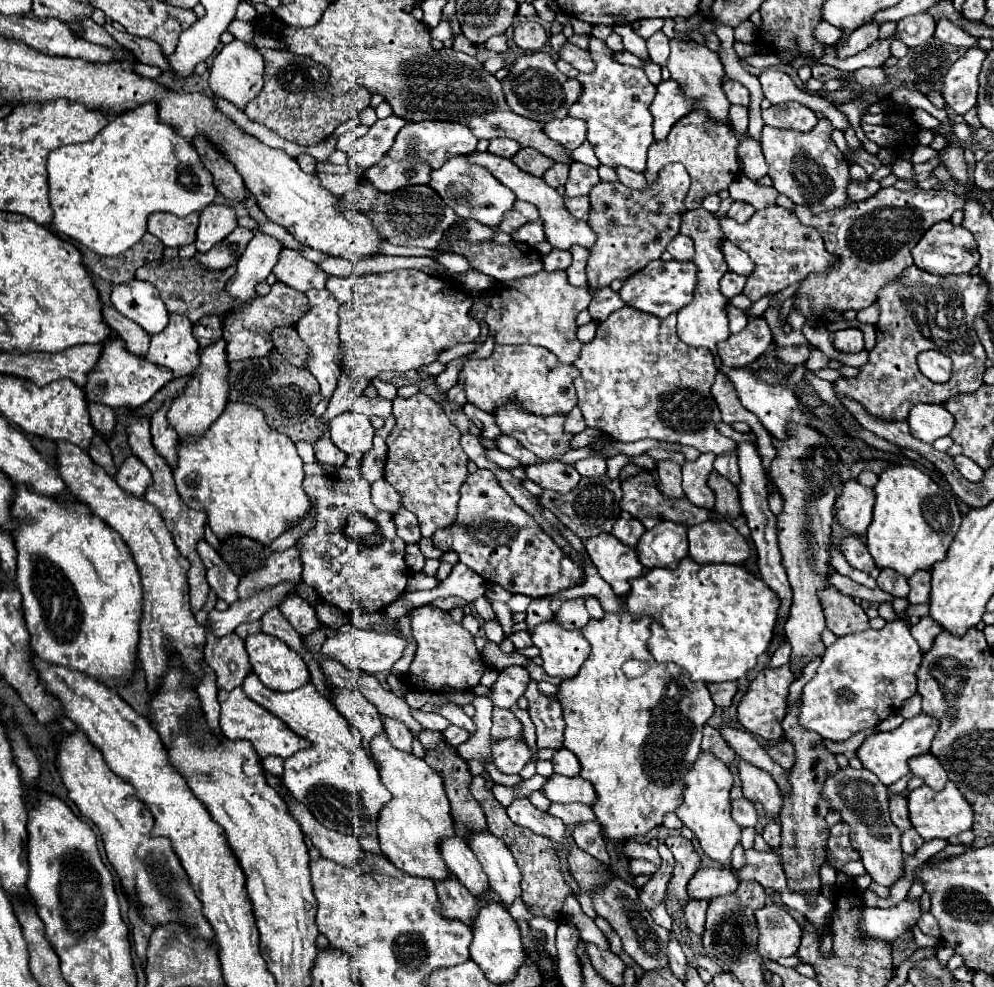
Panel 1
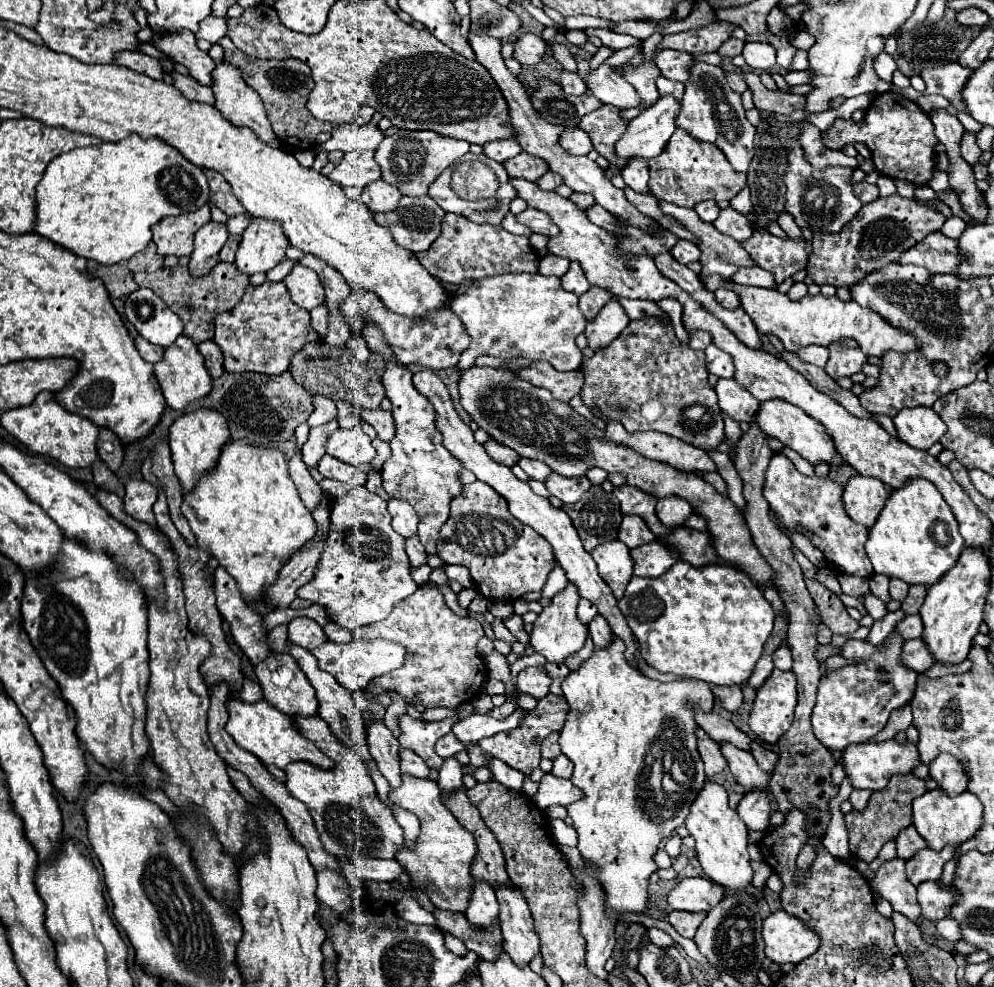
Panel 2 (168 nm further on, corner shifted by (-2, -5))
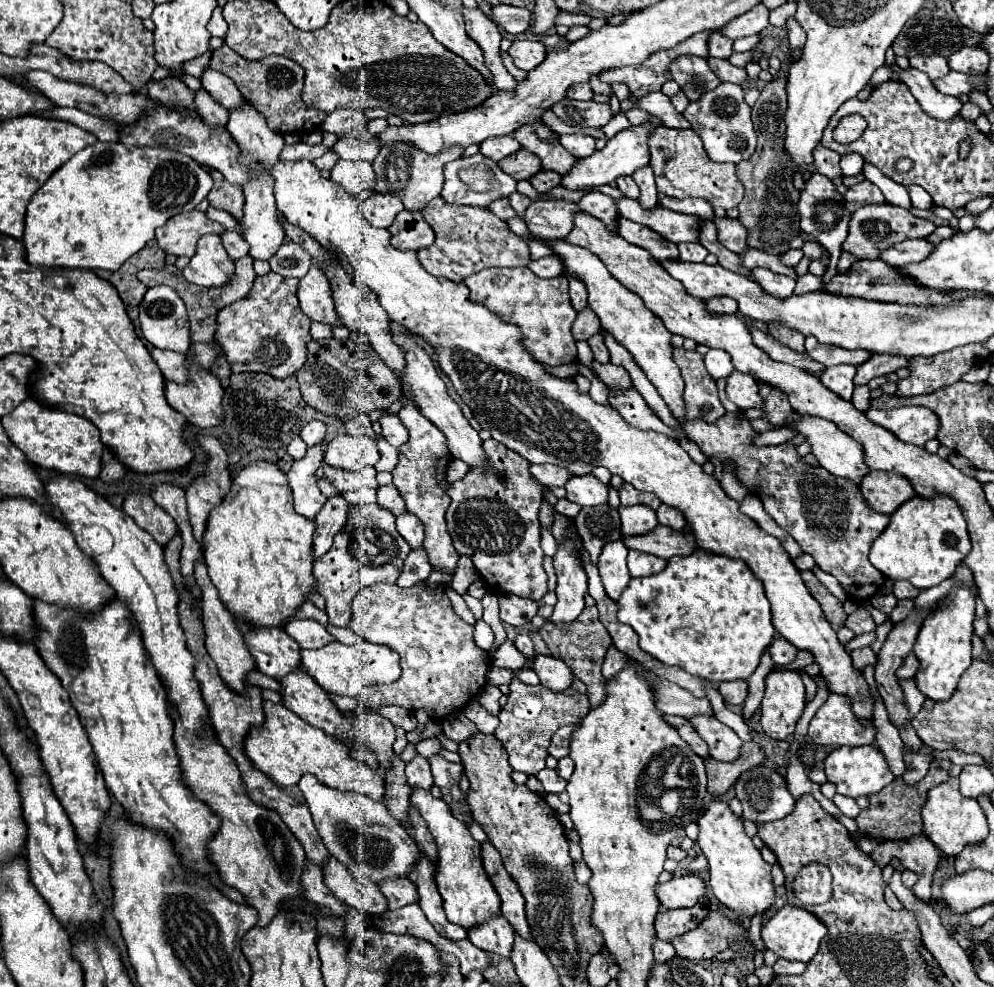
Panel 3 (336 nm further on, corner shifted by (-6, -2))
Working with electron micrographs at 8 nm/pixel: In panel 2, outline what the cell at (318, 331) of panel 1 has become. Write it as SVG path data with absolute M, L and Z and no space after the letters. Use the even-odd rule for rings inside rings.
M315 398L313 400L313 414L307 418L307 424L313 428L313 426L321 426L321 424L327 424L329 420L333 420L337 416L337 408L335 408L335 402L329 400L329 398Z

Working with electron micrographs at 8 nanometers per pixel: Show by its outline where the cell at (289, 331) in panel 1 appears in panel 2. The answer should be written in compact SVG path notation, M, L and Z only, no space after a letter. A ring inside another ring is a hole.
M323 340L315 344L307 344L299 354L293 356L289 372L293 374L295 382L301 384L313 396L327 396L331 400L345 400L361 410L375 410L379 408L381 400L385 398L385 388L381 384L379 374L371 366L359 364L349 348L329 346Z

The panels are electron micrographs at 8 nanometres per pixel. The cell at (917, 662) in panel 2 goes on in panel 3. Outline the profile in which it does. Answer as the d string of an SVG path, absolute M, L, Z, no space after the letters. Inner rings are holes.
M909 653L909 655L903 659L901 667L897 669L897 677L899 677L899 679L909 679L909 677L913 677L913 675L917 673L917 665L919 665L919 661L915 659L913 653Z

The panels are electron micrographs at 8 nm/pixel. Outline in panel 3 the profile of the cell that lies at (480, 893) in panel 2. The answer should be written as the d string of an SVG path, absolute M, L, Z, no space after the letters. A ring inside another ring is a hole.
M501 913L491 915L489 921L469 929L469 941L473 945L477 945L483 951L493 951L505 957L511 955L513 937L515 937L515 931L509 925L509 921L503 919Z

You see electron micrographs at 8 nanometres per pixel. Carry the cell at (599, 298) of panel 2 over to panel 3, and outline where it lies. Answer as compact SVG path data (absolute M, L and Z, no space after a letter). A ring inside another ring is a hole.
M585 307L585 309L577 315L577 319L575 319L575 323L573 323L573 337L575 337L575 341L581 341L581 339L587 341L587 339L593 337L599 329L601 329L601 323L599 323L595 311L593 311L591 307Z

